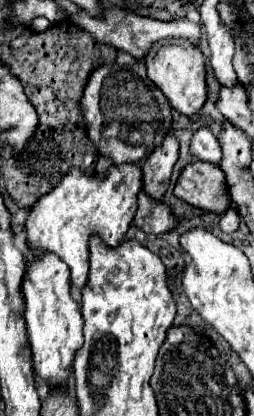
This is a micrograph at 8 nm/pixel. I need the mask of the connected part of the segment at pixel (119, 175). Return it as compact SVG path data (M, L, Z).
M112 164L104 176L98 174L86 174L80 168L72 168L68 170L68 174L58 182L58 186L54 190L50 190L48 194L44 194L34 206L32 206L32 214L26 222L26 240L28 246L44 250L44 252L52 252L56 254L60 260L64 260L70 268L70 280L72 280L72 288L74 290L82 290L86 284L86 276L88 276L88 240L92 234L98 234L106 244L116 246L122 238L124 232L130 228L136 208L138 208L138 192L142 190L142 168L140 164Z

